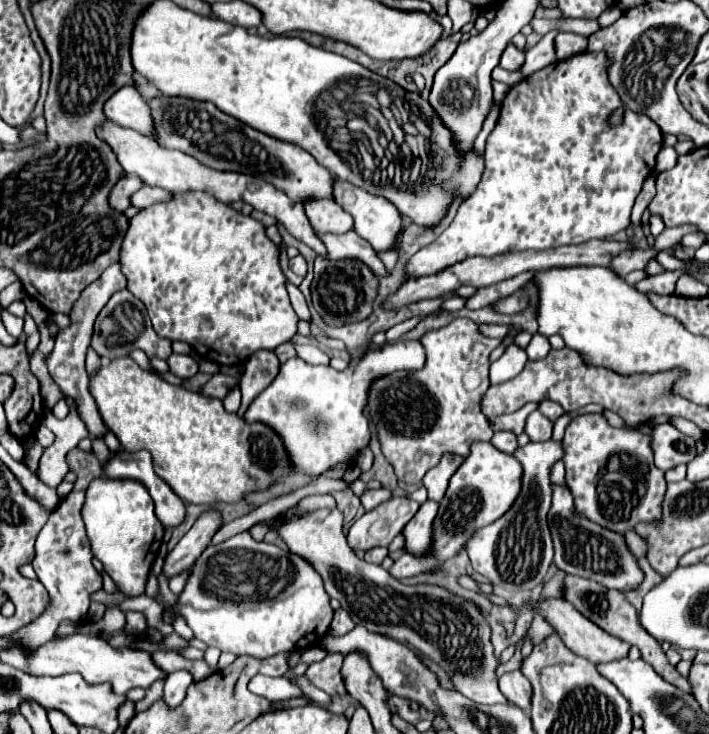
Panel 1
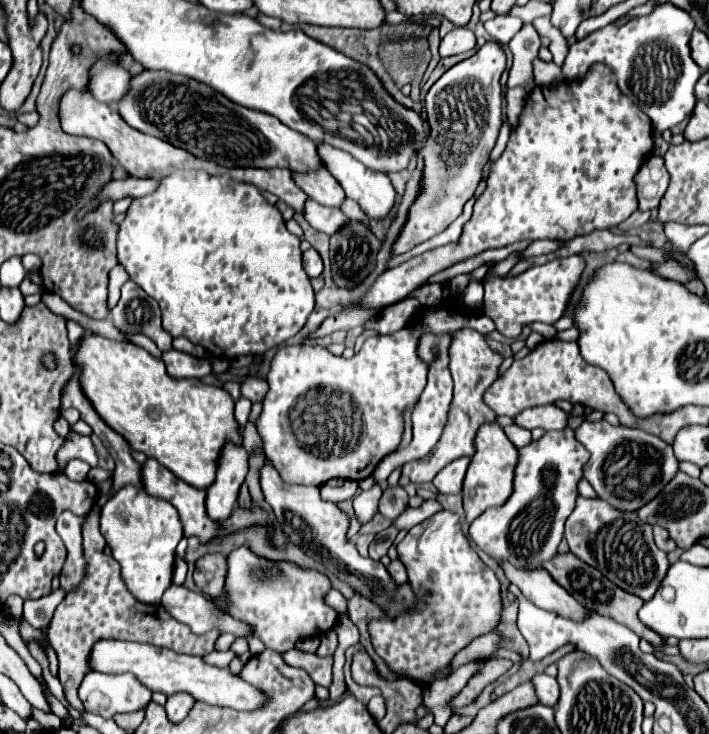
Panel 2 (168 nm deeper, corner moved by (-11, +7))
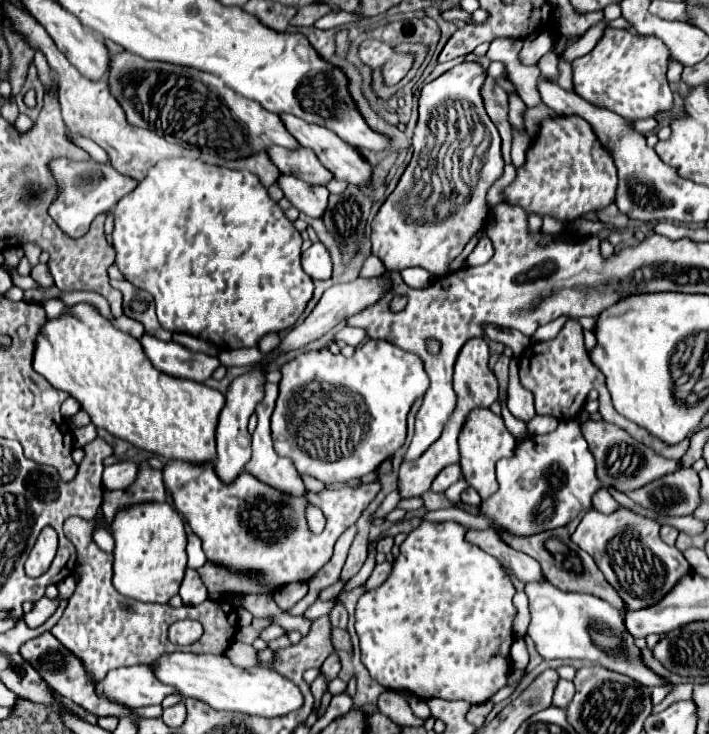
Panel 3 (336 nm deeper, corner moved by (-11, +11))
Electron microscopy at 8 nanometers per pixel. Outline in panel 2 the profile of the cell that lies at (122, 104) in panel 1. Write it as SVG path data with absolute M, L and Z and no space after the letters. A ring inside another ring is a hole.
M99 62L95 68L91 68L89 90L95 100L117 108L119 100L123 100L123 96L127 96L131 90L131 74L121 64Z

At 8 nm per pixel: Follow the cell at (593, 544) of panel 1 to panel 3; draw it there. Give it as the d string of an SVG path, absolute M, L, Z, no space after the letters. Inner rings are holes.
M621 508L615 514L591 510L583 516L571 538L581 550L593 556L607 582L621 596L625 608L639 610L657 604L665 594L675 588L675 584L685 574L691 574L691 566L685 560L683 552L673 546L667 546L661 540L659 530L659 522L639 516L627 508Z

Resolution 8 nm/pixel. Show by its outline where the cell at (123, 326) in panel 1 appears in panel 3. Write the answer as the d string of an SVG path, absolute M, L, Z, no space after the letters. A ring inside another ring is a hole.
M113 280L111 286L121 290L121 294L123 294L125 316L139 320L145 326L147 334L151 334L151 336L155 336L159 340L171 340L171 332L163 330L161 324L157 322L155 302L153 302L153 296L149 292L135 288L127 280Z

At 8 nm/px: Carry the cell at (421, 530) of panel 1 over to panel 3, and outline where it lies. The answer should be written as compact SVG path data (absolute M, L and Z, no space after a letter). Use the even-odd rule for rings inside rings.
M423 520L415 530L407 534L407 540L401 544L401 554L393 560L391 574L387 582L377 586L375 590L365 592L355 610L355 630L359 636L359 648L361 648L361 660L365 668L369 670L371 678L379 682L383 688L389 690L403 690L411 692L421 700L431 700L431 698L443 698L443 700L465 700L469 704L483 704L487 702L497 690L501 690L507 684L507 676L513 668L511 662L511 644L513 644L513 618L517 614L513 606L513 596L515 596L515 586L511 582L509 572L503 568L503 564L489 556L487 552L479 550L479 546L473 546L465 540L465 528L457 522L429 522Z

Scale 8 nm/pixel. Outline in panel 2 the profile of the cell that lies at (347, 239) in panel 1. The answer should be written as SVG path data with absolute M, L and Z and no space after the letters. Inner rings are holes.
M307 200L305 220L311 224L311 228L315 228L327 236L337 234L349 222L349 218L339 208L327 208L327 206L315 204L313 200Z

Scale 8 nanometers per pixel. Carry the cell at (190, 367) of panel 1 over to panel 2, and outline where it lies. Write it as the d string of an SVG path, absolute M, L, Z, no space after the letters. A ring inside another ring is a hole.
M171 350L165 352L161 358L167 366L167 372L173 378L203 378L211 374L211 360L209 358L195 358L191 354Z

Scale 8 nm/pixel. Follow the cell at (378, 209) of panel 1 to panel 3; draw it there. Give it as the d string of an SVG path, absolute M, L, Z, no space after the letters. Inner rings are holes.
M281 114L281 120L283 120L285 128L289 130L289 134L291 134L301 146L311 148L311 150L317 154L319 162L321 162L325 168L329 168L329 172L331 172L335 178L347 180L349 184L355 184L355 186L361 186L361 184L365 184L365 182L369 180L369 176L371 176L371 166L369 166L369 162L359 154L359 150L357 150L355 146L351 146L351 144L347 144L345 140L341 140L335 132L331 132L329 128L317 126L317 124L309 124L309 122L305 122L305 120L301 120L301 118L293 116L293 114Z

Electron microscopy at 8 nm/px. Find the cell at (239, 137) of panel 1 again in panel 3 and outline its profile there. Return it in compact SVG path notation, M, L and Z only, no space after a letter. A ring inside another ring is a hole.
M127 50L109 54L107 82L111 94L127 114L127 122L163 136L167 142L189 150L213 152L225 160L237 160L251 152L261 152L271 144L297 148L299 144L277 114L267 112L261 104L247 100L227 88L221 78L169 62L143 60Z

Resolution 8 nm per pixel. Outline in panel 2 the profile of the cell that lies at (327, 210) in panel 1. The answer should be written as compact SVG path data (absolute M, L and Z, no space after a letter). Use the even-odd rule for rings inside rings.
M311 172L311 174L293 174L297 186L315 202L329 206L329 208L341 208L345 200L345 192L341 184L327 172Z

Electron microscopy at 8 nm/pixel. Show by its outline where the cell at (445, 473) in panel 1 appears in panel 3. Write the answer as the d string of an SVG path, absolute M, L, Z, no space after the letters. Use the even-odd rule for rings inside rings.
M451 464L451 466L447 466L447 468L443 468L439 474L437 474L437 478L433 480L433 486L431 486L431 490L433 492L445 492L451 484L455 484L455 480L459 480L461 478L461 468L459 468L459 464Z

